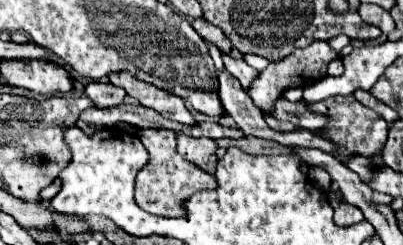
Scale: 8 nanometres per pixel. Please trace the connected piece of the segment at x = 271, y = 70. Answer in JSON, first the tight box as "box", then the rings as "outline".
{"box":[250,41,338,109],"outline":[[[316,41],[304,49],[296,49],[296,53],[288,55],[286,59],[278,61],[278,63],[270,63],[262,73],[260,77],[252,83],[252,89],[250,89],[250,97],[254,101],[254,105],[258,109],[272,109],[274,101],[288,89],[288,87],[306,87],[306,85],[312,85],[316,81],[320,81],[320,77],[326,75],[326,67],[332,59],[338,59],[338,53],[330,49],[330,45],[326,41]]]}

